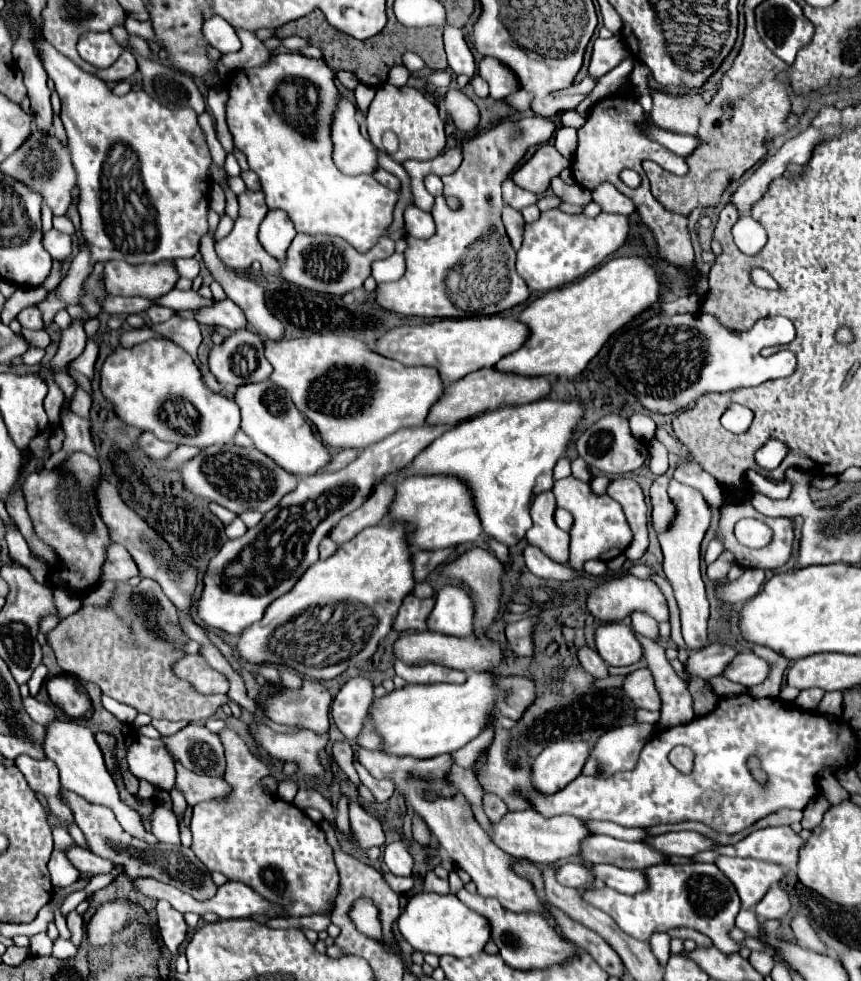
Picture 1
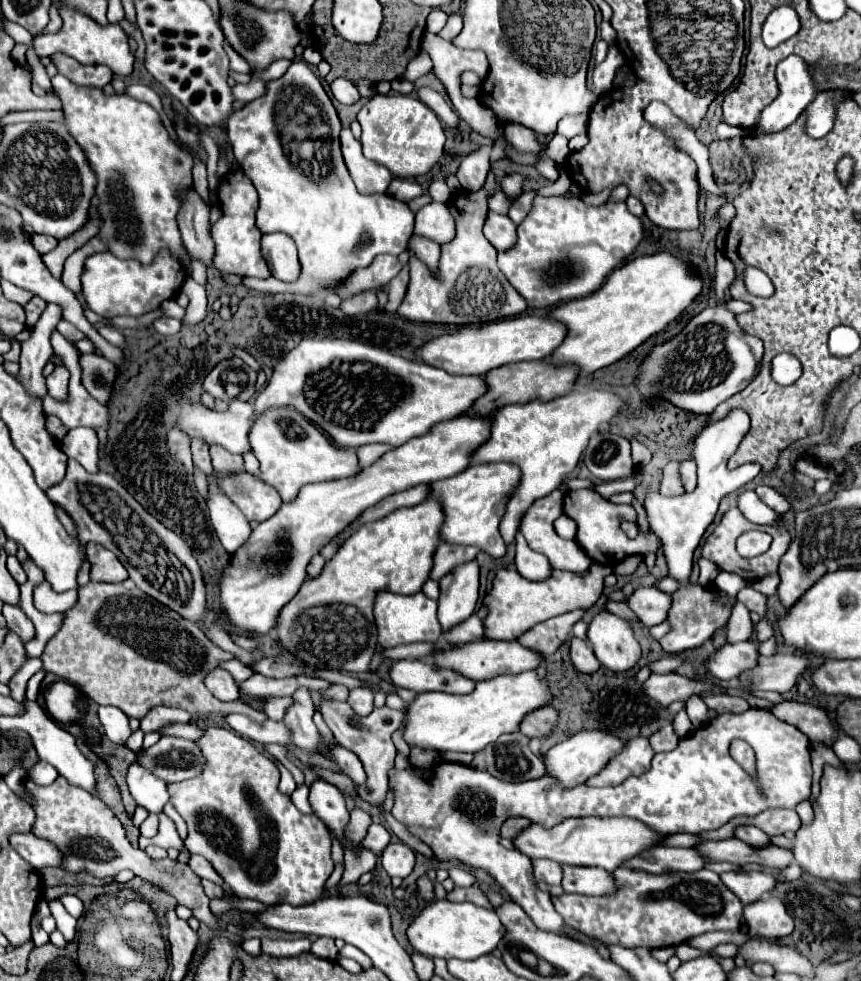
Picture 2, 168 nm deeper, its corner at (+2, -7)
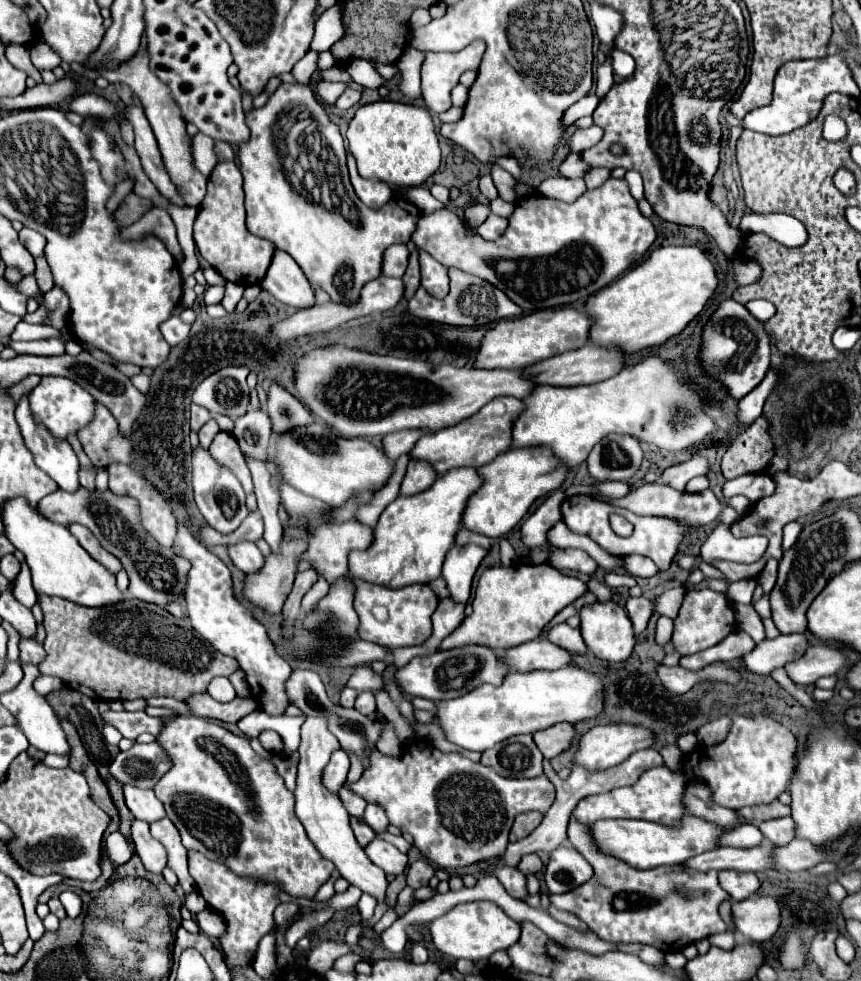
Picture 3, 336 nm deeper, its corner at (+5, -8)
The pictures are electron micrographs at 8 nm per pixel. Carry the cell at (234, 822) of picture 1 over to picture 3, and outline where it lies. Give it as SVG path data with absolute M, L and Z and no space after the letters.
M177 715L175 719L163 717L163 729L155 741L171 757L173 765L153 791L163 803L167 817L179 829L181 843L187 849L201 851L203 855L209 855L209 859L225 863L237 875L281 881L283 891L293 897L315 897L335 867L325 857L321 857L321 853L307 837L305 827L293 809L295 795L281 783L281 777L277 777L273 771L273 765L253 751L247 737L233 735L221 725L209 723L209 719L197 715Z

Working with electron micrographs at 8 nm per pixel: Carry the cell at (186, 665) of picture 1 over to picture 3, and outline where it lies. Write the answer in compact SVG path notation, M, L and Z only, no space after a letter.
M215 677L211 683L209 683L209 687L207 687L207 691L209 691L209 695L213 697L213 699L217 699L217 701L233 701L235 699L235 689L233 689L233 685L231 685L231 681L227 679L227 677Z

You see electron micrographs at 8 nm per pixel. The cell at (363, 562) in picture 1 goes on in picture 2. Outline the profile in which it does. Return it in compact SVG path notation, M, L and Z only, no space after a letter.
M424 500L412 508L400 508L380 522L364 524L352 534L340 550L326 562L322 572L314 578L306 578L300 592L280 610L274 632L278 648L300 660L308 670L346 670L346 672L368 672L370 660L378 646L378 630L374 622L374 600L376 594L386 590L394 594L416 594L428 580L432 568L432 554L440 542L438 532L442 526L442 510L434 500Z

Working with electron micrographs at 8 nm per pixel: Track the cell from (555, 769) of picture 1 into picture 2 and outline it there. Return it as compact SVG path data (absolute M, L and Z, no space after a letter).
M584 730L548 750L548 754L544 756L546 774L554 778L560 788L574 788L596 774L596 770L600 770L600 766L604 766L604 762L608 762L608 758L612 758L612 754L618 754L622 748L624 742L612 738L612 734L604 734L600 730Z

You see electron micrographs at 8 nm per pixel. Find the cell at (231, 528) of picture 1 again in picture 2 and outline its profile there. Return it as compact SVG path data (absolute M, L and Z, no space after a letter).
M210 476L208 480L210 480L210 502L208 502L210 520L226 552L234 554L244 544L244 540L248 540L250 536L248 520L226 498L226 494L222 494L222 490L214 482L214 476Z

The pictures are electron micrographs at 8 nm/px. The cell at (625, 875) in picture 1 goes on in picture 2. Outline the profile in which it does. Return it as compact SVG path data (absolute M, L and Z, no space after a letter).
M564 866L562 888L584 896L610 896L616 890L616 882L610 872L594 866Z

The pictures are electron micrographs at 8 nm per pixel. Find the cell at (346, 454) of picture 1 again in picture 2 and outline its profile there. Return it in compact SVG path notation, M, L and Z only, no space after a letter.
M368 444L368 446L360 446L356 450L356 456L358 456L358 466L360 468L366 468L370 466L376 458L380 458L384 452L392 450L392 446L382 446L382 444Z

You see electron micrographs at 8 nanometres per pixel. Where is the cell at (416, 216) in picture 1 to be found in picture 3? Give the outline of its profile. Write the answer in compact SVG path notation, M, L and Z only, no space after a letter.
M421 251L419 261L421 261L421 287L425 287L425 291L431 297L443 299L449 293L447 269L441 263L437 263L431 255L425 255L425 251Z

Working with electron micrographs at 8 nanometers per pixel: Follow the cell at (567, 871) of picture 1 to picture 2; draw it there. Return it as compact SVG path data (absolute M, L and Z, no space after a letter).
M540 860L540 862L532 862L534 864L534 876L538 882L546 882L548 886L560 886L564 872L562 872L562 864L552 862L552 860Z

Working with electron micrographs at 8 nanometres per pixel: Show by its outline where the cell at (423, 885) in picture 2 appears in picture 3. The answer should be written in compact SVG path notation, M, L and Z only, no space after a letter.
M415 861L409 865L409 873L411 877L407 877L407 885L411 885L413 889L419 889L423 885L429 885L429 879L433 877L435 869L427 863L427 861Z

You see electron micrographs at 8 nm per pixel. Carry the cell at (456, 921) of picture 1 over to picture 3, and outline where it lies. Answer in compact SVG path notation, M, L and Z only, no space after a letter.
M473 901L455 905L449 913L435 919L429 925L429 931L435 947L453 961L455 959L477 961L477 959L489 959L495 951L507 949L513 943L517 943L521 935L521 925L511 917L507 917L505 911L491 901Z

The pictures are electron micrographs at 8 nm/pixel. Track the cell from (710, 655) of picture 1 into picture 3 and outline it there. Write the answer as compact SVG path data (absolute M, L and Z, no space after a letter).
M791 633L791 635L779 635L775 639L767 639L757 643L757 647L745 655L741 661L747 669L751 669L757 675L769 675L771 671L785 667L799 657L805 655L809 649L809 641L805 633Z

